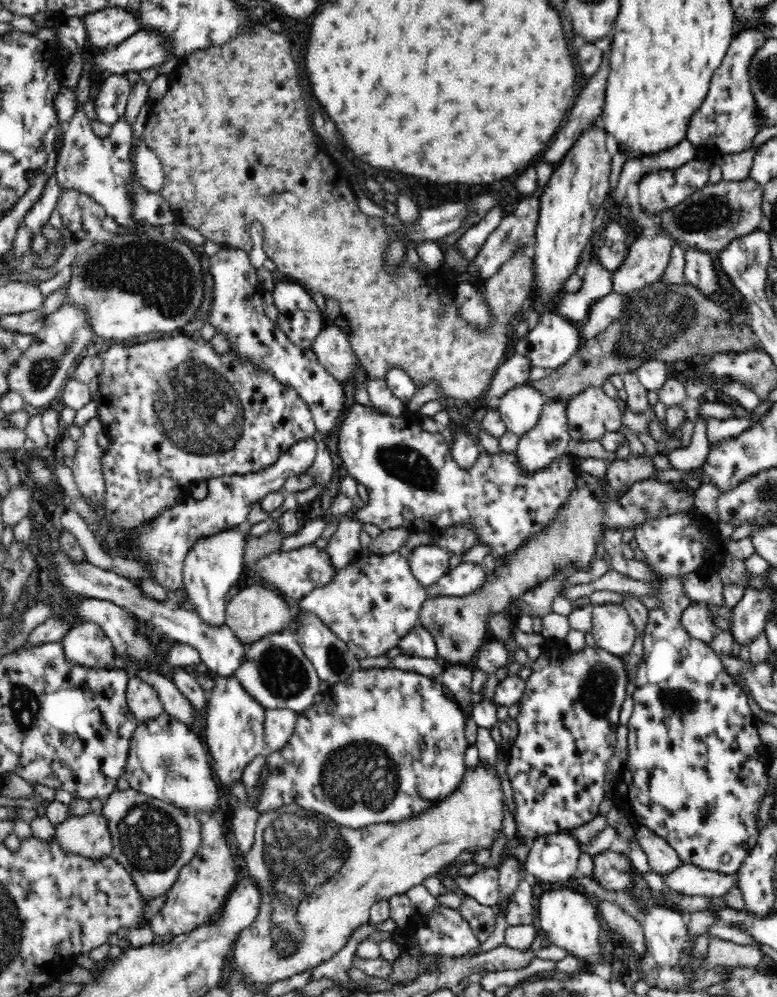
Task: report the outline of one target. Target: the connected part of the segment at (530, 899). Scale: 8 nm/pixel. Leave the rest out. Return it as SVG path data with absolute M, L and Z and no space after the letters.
M523 877L514 895L512 904L507 906L505 920L510 926L533 925L536 920L534 888L532 881Z

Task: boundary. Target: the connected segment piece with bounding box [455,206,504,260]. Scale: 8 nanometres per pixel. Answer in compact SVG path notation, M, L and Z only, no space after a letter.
M500 206L494 207L488 211L479 223L471 226L457 240L455 246L458 246L468 260L473 260L474 256L480 252L480 246L486 242L488 236L501 224L504 218L504 212Z

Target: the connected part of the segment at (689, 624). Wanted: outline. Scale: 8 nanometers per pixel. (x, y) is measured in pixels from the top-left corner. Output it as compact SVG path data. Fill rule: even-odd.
M705 602L694 603L686 607L680 615L679 625L692 638L703 640L710 644L712 638L716 636L720 630L714 624L712 619L712 611Z

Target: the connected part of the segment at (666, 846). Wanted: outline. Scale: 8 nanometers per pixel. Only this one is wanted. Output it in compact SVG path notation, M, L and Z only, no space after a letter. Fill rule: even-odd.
M640 825L634 831L634 838L646 854L648 864L661 876L669 874L676 868L686 866L686 863L682 861L682 857L678 856L676 849L670 843L644 825Z

